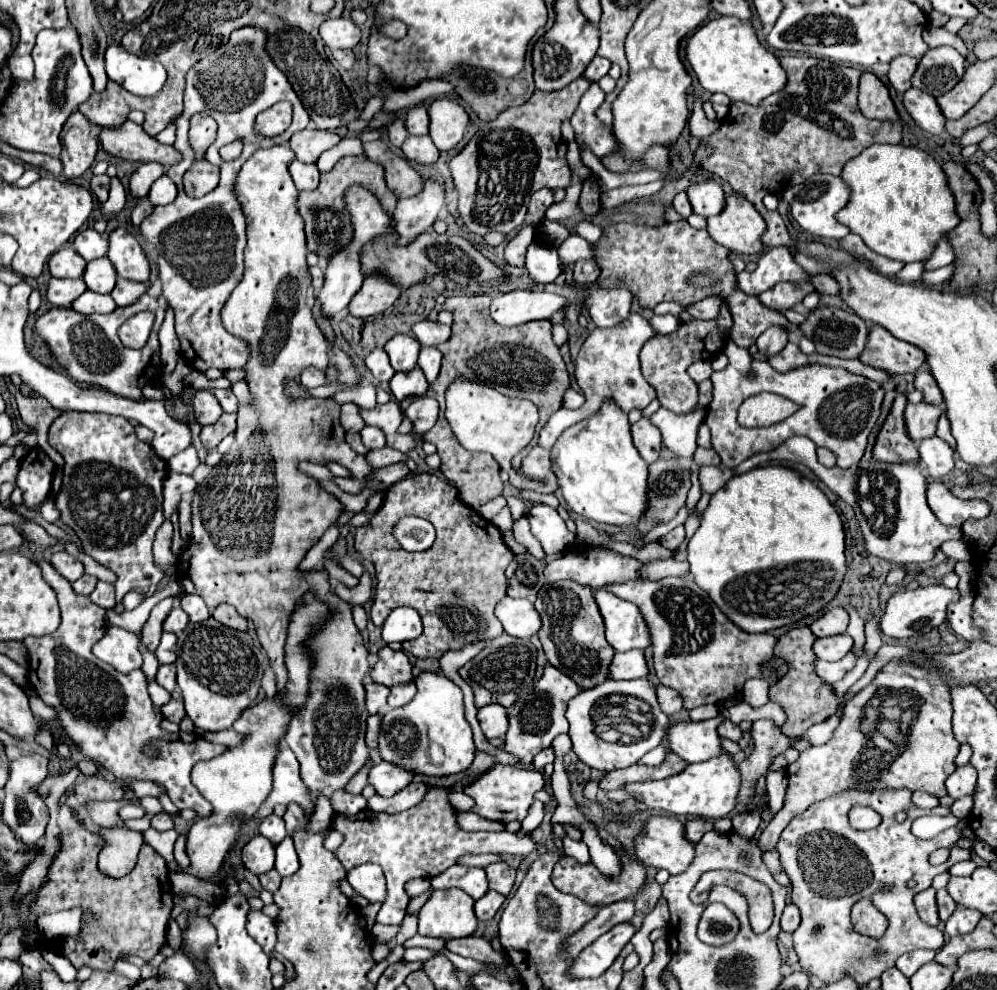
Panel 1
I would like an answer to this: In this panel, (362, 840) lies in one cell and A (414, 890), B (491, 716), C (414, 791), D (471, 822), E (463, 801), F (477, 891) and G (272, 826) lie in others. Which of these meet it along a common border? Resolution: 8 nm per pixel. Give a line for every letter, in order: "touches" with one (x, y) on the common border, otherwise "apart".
A: touches (411, 880)
B: apart
C: touches (398, 812)
D: touches (475, 830)
E: touches (451, 802)
F: touches (442, 871)
G: apart

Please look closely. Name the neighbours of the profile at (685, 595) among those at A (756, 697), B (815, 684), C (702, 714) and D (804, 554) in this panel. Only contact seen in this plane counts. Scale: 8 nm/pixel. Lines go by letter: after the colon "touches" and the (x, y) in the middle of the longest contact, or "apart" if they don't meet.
A: touches (747, 680)
B: touches (774, 647)
C: touches (703, 704)
D: touches (722, 611)

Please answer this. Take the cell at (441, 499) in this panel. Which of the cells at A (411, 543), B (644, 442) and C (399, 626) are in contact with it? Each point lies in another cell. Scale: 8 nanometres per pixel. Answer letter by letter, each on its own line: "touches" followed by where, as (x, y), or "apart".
A: touches (419, 517)
B: apart
C: touches (416, 612)

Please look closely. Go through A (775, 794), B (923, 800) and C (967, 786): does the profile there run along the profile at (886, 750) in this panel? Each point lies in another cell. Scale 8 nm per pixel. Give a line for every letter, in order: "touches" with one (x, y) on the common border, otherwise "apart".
A: touches (784, 795)
B: touches (927, 793)
C: touches (946, 779)

